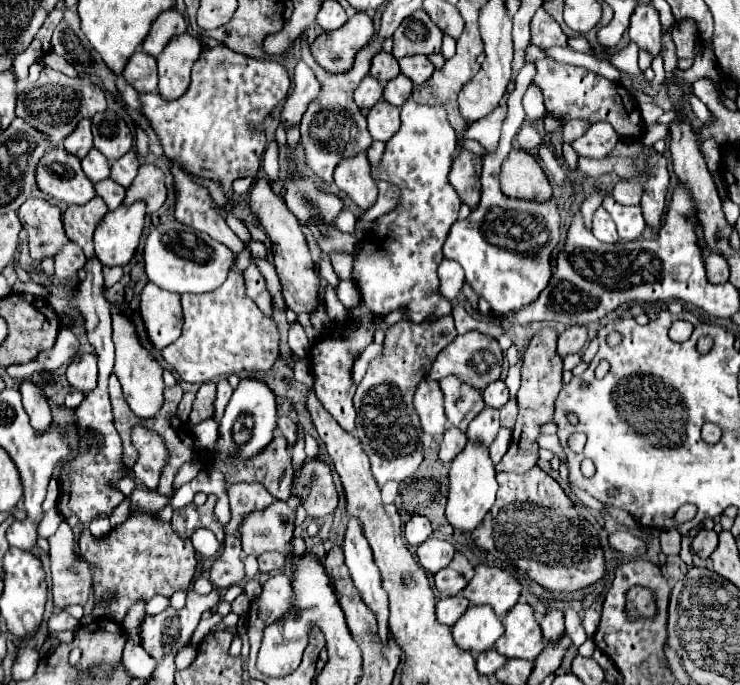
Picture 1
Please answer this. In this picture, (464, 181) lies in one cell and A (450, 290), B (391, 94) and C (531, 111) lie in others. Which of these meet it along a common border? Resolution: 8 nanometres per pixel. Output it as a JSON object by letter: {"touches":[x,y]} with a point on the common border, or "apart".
{"A":"apart","B":"apart","C":"apart"}

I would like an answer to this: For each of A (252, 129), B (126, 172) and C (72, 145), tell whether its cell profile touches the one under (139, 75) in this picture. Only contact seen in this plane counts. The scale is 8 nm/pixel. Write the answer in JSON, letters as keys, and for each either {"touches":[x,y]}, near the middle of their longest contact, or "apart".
{"A":{"touches":[148,92]},"B":"apart","C":"apart"}

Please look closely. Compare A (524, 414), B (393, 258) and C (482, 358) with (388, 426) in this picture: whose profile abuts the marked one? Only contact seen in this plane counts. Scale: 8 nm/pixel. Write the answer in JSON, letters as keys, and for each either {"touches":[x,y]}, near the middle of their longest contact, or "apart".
{"A":"apart","B":{"touches":[414,322]},"C":{"touches":[438,353]}}

